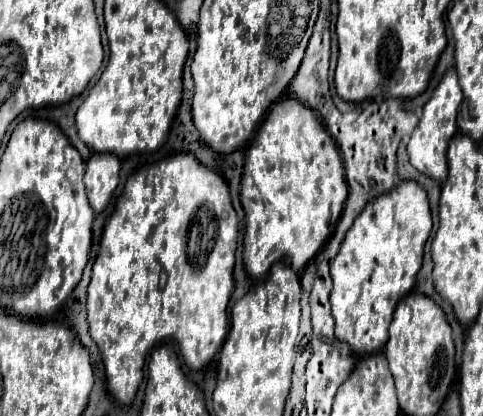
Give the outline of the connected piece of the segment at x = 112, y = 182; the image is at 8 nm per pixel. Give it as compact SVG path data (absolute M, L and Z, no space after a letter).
M93 154L89 158L85 172L85 188L95 214L99 214L111 200L119 184L119 168L121 160L115 154Z

